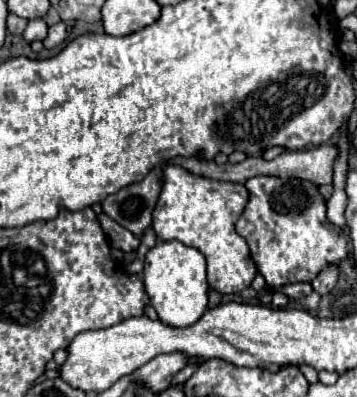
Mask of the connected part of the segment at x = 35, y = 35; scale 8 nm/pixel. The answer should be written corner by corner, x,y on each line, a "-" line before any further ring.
31,20
23,32
23,38
26,42
33,42
33,40
45,40
47,36
47,24
43,20

